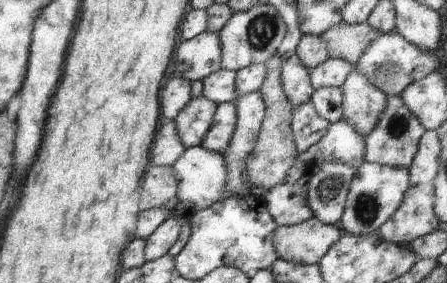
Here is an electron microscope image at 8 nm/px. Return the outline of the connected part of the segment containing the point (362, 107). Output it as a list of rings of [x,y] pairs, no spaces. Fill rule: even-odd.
[[[353,68],[342,85],[343,119],[357,129],[365,139],[377,125],[379,117],[387,105],[386,95],[365,77],[361,71]]]

